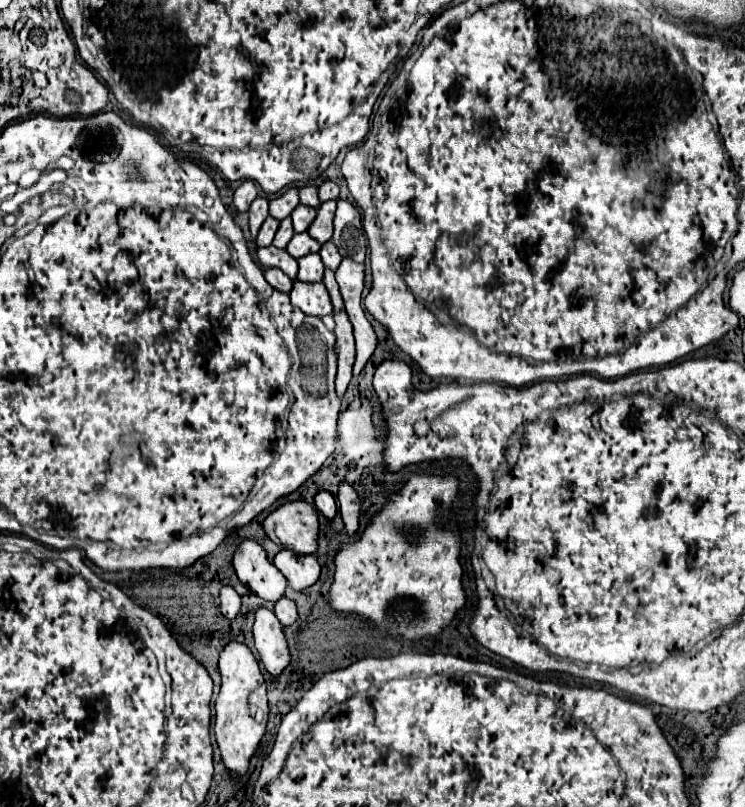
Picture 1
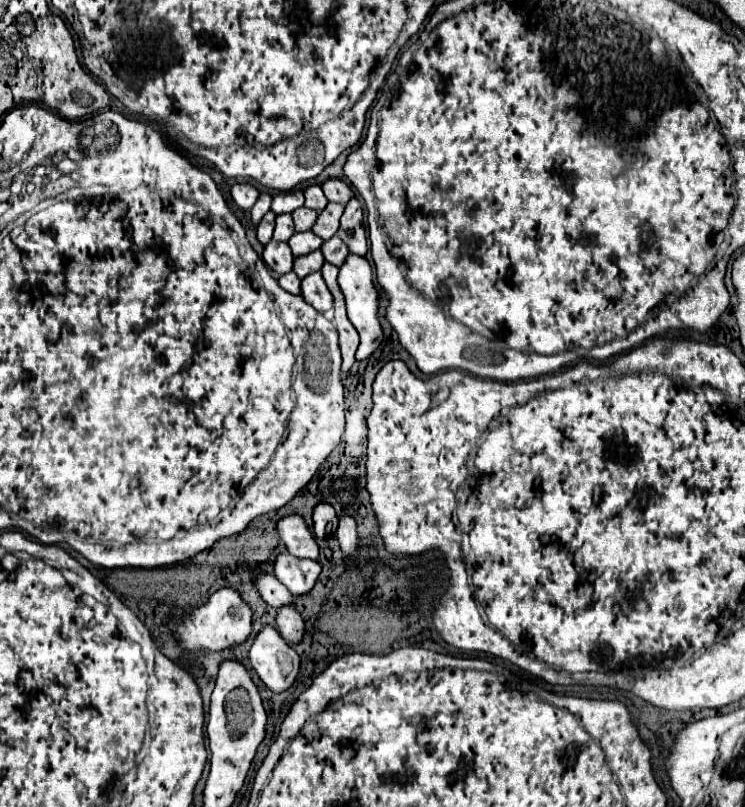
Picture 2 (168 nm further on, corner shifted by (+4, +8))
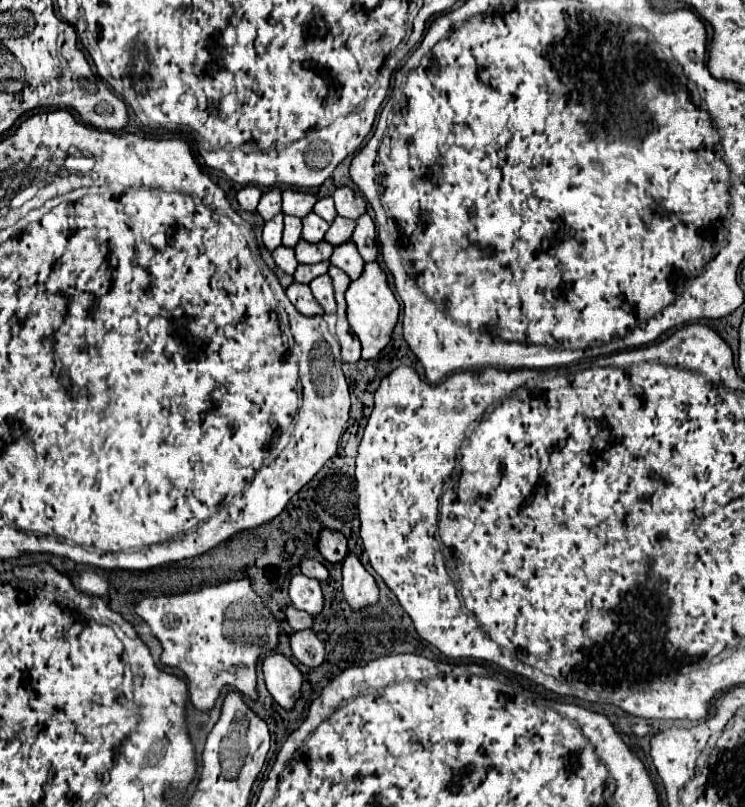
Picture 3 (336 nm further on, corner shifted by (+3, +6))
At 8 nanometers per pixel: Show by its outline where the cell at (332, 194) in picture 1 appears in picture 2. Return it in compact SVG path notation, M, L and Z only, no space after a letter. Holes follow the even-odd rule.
M328 180L322 184L322 190L328 198L328 202L338 202L338 204L348 204L348 200L354 198L354 190L342 182L342 180Z

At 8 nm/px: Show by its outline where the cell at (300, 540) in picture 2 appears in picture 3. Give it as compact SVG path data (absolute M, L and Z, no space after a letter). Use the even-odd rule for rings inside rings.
M301 558L301 564L299 564L299 570L305 574L305 576L313 576L317 580L325 580L329 574L327 574L327 568L315 560L315 558Z

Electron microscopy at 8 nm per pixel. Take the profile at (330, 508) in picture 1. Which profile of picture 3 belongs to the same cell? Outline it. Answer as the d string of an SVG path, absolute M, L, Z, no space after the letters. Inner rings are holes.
M323 528L317 538L317 548L327 562L341 562L347 552L347 540L341 532Z

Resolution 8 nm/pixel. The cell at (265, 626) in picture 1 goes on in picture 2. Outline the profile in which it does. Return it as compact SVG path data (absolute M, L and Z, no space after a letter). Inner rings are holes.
M264 626L256 636L250 650L250 664L260 680L278 694L288 690L300 672L298 654L272 626Z

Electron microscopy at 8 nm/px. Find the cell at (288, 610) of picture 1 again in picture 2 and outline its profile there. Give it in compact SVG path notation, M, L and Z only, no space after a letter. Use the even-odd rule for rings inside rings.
M284 606L280 612L278 612L278 618L276 618L276 626L278 626L278 632L280 636L290 642L290 644L300 644L304 640L304 620L302 616L296 612L296 608L290 608L290 606Z

